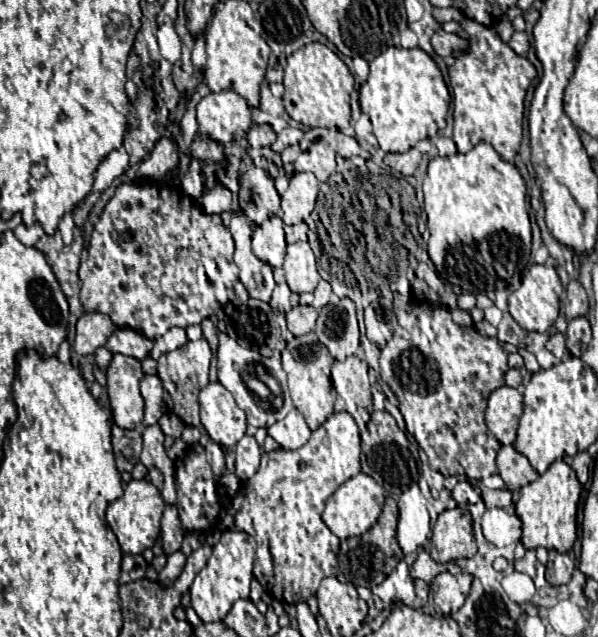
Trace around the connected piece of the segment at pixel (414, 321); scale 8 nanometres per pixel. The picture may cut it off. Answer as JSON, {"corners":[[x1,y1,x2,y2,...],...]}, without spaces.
{"corners":[[396,296,394,314,398,318,398,328,394,338,382,348,380,354,380,376,392,388,400,402,400,412,406,420,406,430,416,438,420,448,428,454,430,466,444,476,464,472,468,480,480,480,484,474,496,474,496,452,500,448,498,440,490,436,484,422,484,410,488,396,504,386,504,374,508,370,508,352,502,348,498,338,488,338,476,332,476,328,462,328,452,322,450,310,418,300,414,296]]}

